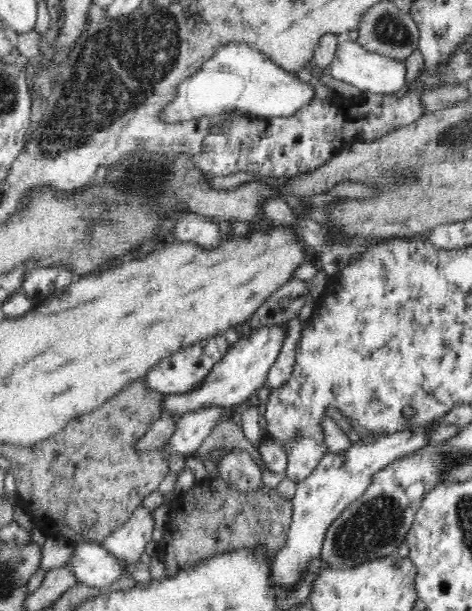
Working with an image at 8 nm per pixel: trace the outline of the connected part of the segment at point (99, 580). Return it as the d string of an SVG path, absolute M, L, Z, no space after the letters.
M79 543L73 553L75 556L67 562L67 565L73 567L79 584L105 589L129 573L125 561L113 555L103 545Z

